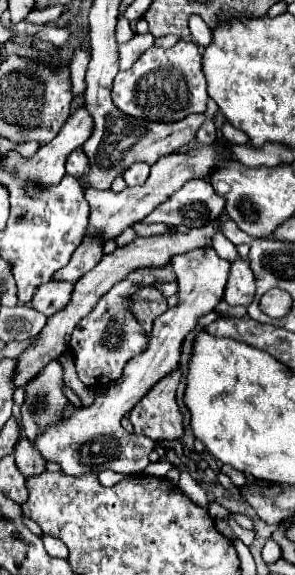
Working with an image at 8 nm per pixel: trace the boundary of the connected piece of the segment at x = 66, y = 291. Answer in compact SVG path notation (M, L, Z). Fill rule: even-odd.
M68 281L42 283L42 287L38 287L38 291L34 291L34 299L30 301L30 305L36 311L40 311L46 317L50 317L70 301L72 289L74 289L74 285L68 283Z

